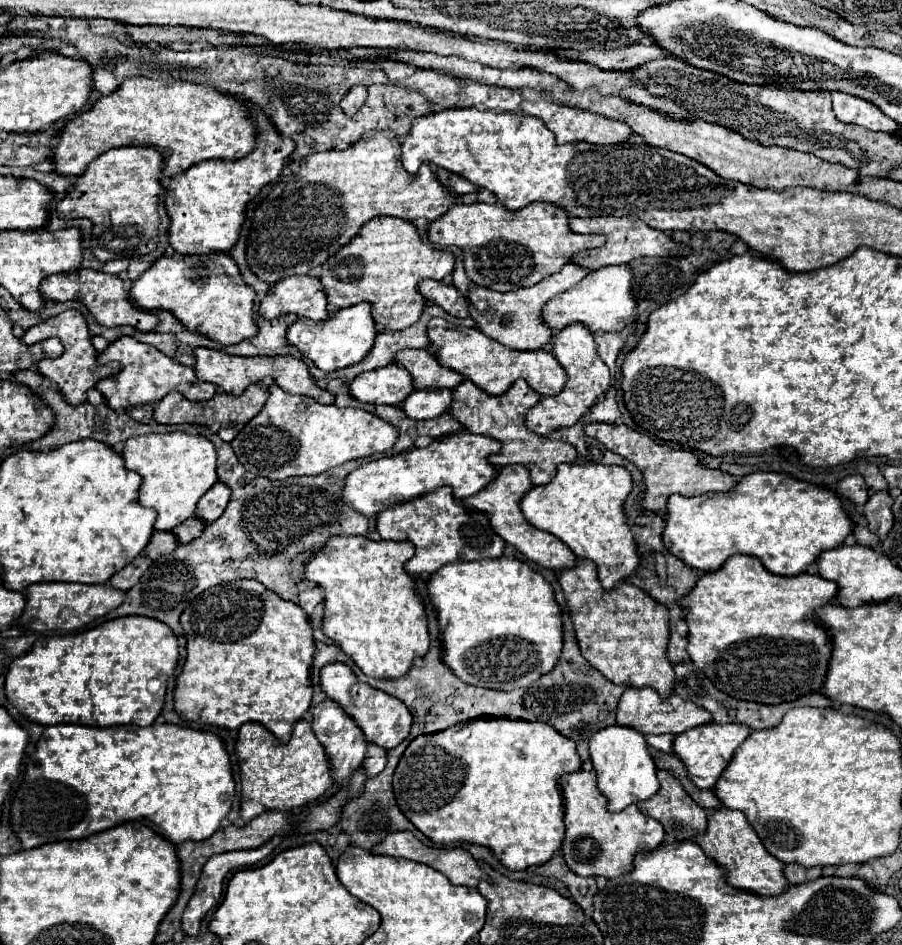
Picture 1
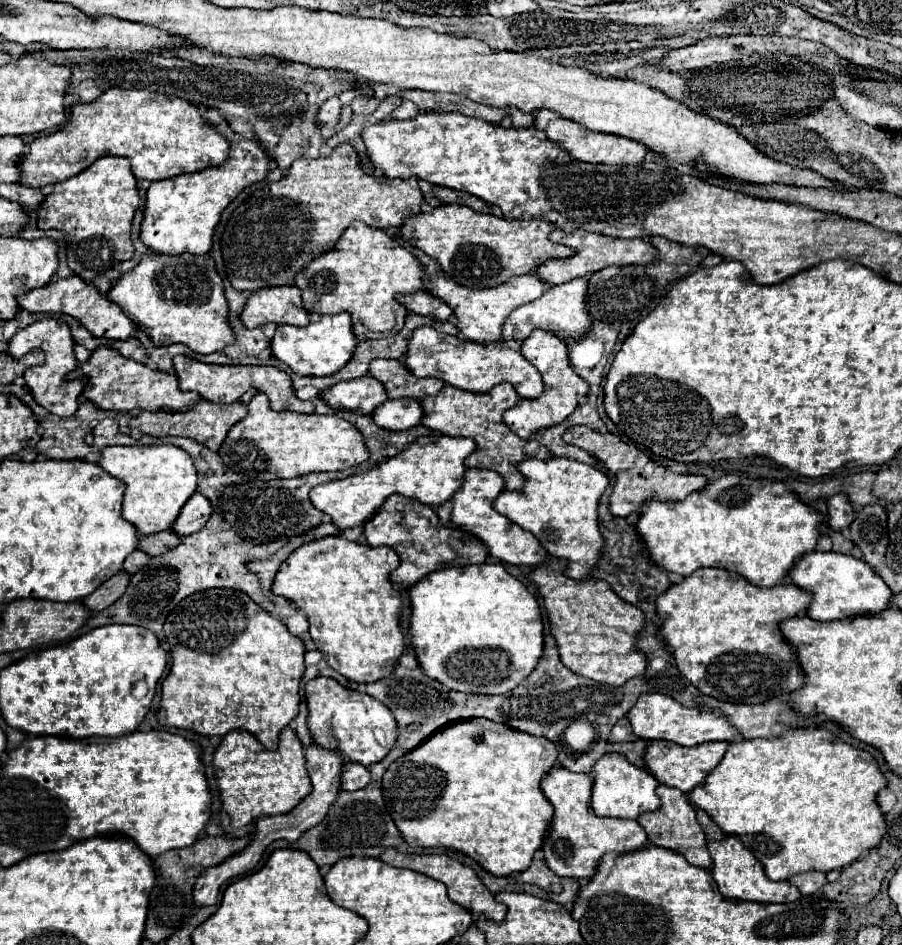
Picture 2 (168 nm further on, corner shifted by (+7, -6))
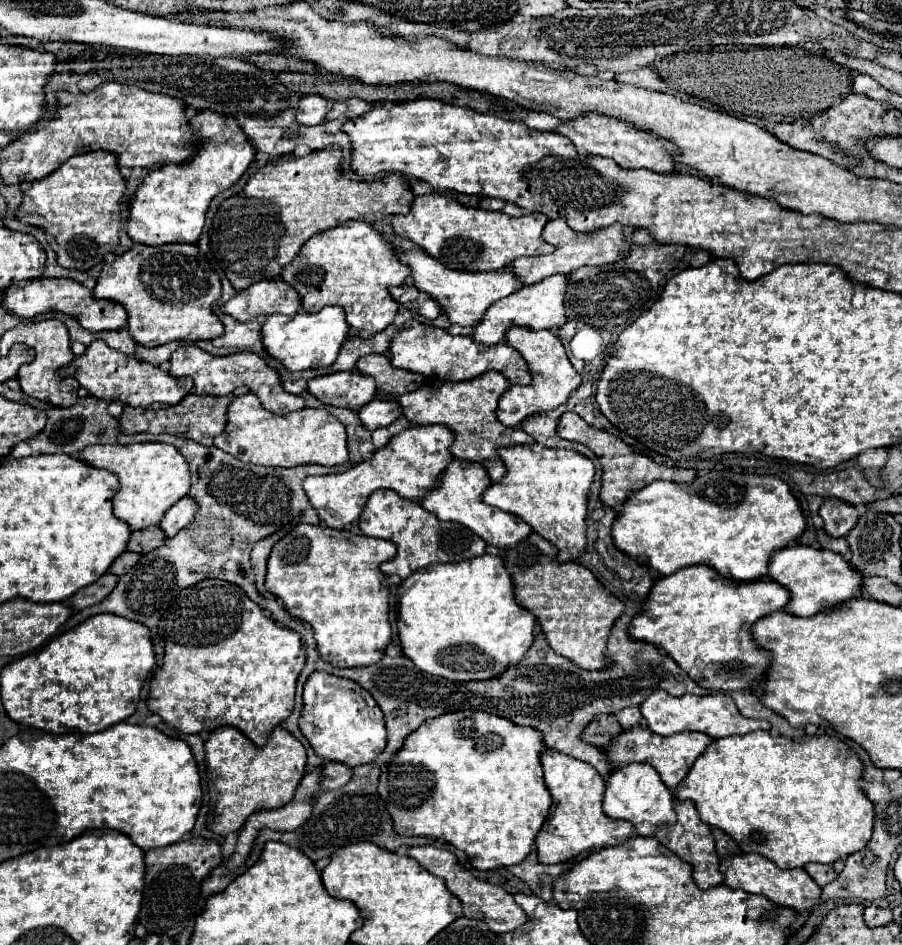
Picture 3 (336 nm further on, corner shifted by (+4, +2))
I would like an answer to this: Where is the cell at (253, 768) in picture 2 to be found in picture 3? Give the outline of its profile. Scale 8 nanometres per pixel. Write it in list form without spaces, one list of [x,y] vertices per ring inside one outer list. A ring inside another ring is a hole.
[[[218,727],[204,741],[208,793],[214,805],[212,833],[228,835],[244,827],[246,819],[260,809],[278,809],[292,801],[306,767],[306,749],[286,729],[276,727],[264,747],[254,747],[234,727]]]

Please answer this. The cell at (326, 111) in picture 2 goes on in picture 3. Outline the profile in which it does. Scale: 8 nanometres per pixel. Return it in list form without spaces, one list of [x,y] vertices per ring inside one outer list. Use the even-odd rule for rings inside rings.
[[[308,95],[302,97],[296,107],[296,121],[302,125],[318,125],[324,121],[326,113],[330,111],[330,105],[320,95]]]

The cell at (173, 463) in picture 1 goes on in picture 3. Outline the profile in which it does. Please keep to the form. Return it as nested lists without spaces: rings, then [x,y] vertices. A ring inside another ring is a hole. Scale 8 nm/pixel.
[[[132,443],[132,445],[90,445],[80,451],[80,459],[92,467],[114,473],[120,489],[114,495],[114,515],[130,525],[132,531],[158,525],[164,513],[190,489],[190,471],[182,455],[166,443]]]

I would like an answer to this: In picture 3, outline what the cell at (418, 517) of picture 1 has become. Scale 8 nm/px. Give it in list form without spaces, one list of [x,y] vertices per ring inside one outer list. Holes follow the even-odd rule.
[[[386,489],[374,491],[368,497],[364,511],[360,515],[360,529],[370,537],[388,539],[398,547],[396,557],[380,565],[380,571],[384,575],[408,577],[412,571],[426,567],[430,563],[454,563],[474,559],[484,555],[486,551],[486,543],[464,525],[452,521],[440,521],[434,513],[426,511],[418,501],[402,499],[398,493]]]

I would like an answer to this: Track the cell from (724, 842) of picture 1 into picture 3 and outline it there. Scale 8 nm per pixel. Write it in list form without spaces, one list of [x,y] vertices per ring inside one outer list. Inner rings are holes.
[[[742,853],[742,855],[730,857],[730,859],[722,859],[720,871],[724,873],[724,885],[728,885],[732,889],[742,889],[746,893],[764,895],[772,903],[778,903],[782,907],[790,907],[796,913],[812,911],[822,895],[820,885],[816,885],[816,881],[804,869],[792,869],[792,871],[778,869],[772,861],[768,861],[766,857],[754,855],[754,853]]]

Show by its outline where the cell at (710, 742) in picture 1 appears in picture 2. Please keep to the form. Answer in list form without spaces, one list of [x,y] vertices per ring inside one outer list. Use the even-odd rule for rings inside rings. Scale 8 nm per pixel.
[[[711,741],[711,743],[699,743],[695,747],[679,747],[677,743],[649,743],[645,749],[645,763],[649,771],[655,775],[655,779],[667,787],[675,787],[683,793],[693,791],[701,783],[705,783],[711,769],[719,765],[725,751],[729,749],[727,741]]]

